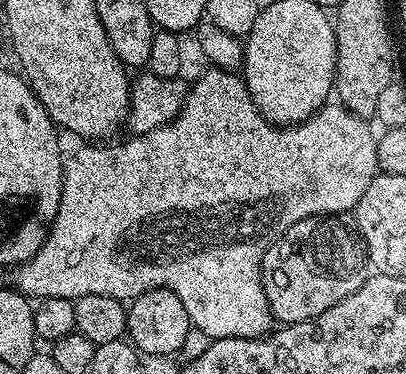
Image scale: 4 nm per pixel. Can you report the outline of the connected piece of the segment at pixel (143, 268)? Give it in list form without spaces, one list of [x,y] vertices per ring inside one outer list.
[[[206,67],[206,72],[198,78],[185,93],[185,105],[177,119],[169,124],[159,126],[150,132],[130,135],[130,140],[122,144],[105,146],[81,146],[72,153],[70,162],[64,166],[63,190],[59,210],[55,214],[53,224],[49,227],[47,238],[38,252],[26,264],[16,269],[18,292],[24,292],[30,298],[63,298],[77,300],[87,294],[107,294],[107,298],[115,298],[122,302],[131,302],[136,296],[142,296],[156,288],[166,288],[183,302],[192,327],[203,330],[210,341],[223,338],[264,337],[274,327],[275,321],[269,311],[267,294],[261,281],[261,263],[263,254],[287,231],[295,222],[303,222],[303,218],[323,216],[326,214],[345,214],[356,209],[359,198],[363,198],[363,190],[371,186],[371,182],[379,174],[377,166],[378,137],[368,128],[366,121],[355,113],[341,107],[340,103],[329,102],[313,116],[309,116],[302,124],[282,126],[273,124],[255,106],[251,94],[247,90],[244,79],[236,71],[224,68]]]

